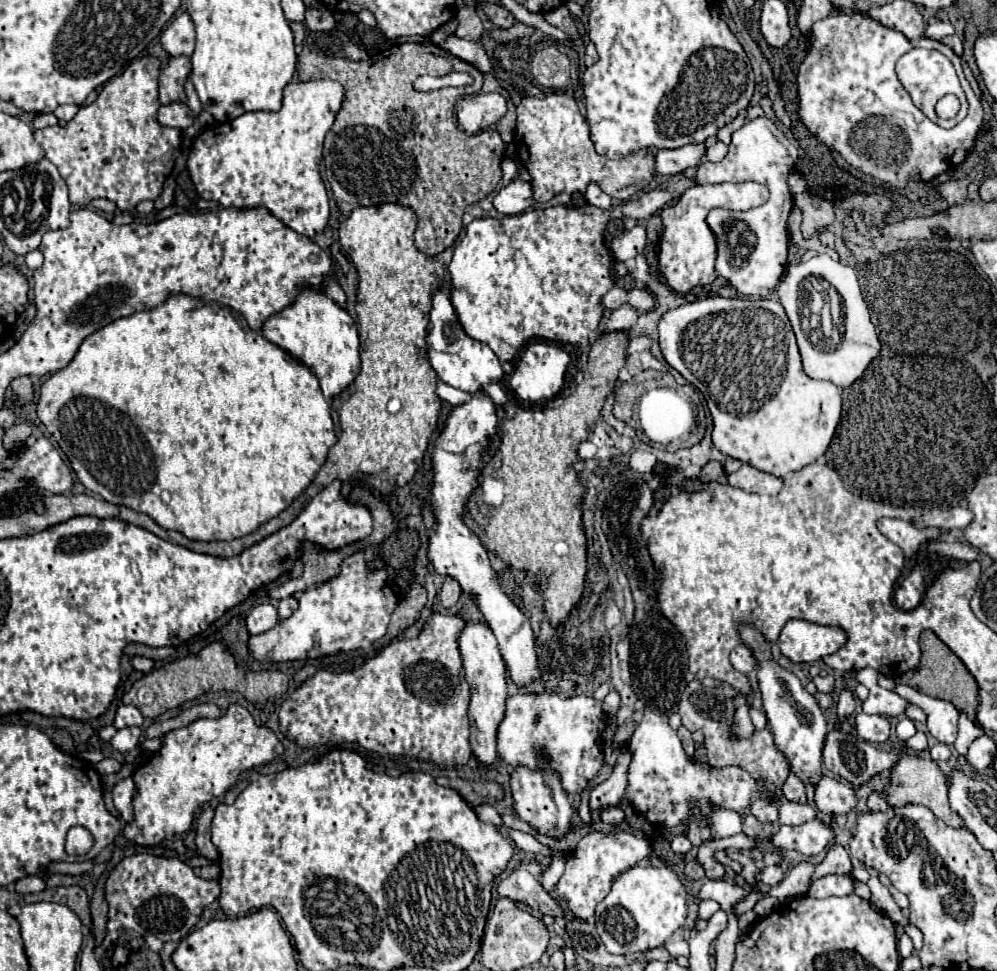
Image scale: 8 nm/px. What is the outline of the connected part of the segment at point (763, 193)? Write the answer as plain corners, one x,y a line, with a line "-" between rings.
722,183
722,185
694,185
686,189
674,205
666,205
660,213
662,223
664,223
664,233
660,241
658,267
668,287
678,293
688,293
696,285
708,285
716,279
716,273
714,273
716,245
714,245
714,235
710,233
710,227
706,225
706,213
712,207
746,211
746,209
764,205
766,201
768,201
766,185

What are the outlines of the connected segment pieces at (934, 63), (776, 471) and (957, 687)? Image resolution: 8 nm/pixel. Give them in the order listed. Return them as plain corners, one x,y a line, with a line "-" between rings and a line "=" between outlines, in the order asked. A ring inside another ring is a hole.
912,49
912,51
908,51
906,55
900,57
900,61
898,61
898,65
896,65
896,73
898,73
898,79
902,81
902,85
906,87
906,91
910,93
914,105
916,105
928,119
932,119
934,123
938,123
938,125
942,125
942,127
952,127
954,123
960,123
960,121
966,117
968,103
966,103
964,91
962,91
962,87
960,87
958,75
956,75
956,71
954,71
954,67
952,67
952,63
948,61
946,55
942,55
942,53
938,53
938,51
928,51
928,49
-
948,93
956,95
956,97
960,99
962,107
960,107
960,111
958,111
958,115
956,115
954,119
944,121
944,119
940,119
940,117
936,115
934,105
936,105
936,101
938,101
940,97
944,97
944,95
948,95
=
706,297
684,303
660,317
658,333
660,349
668,365
706,397
714,419
712,441
720,453
774,477
798,471
824,455
840,421
840,389
830,381
814,381
804,373
792,325
776,299
=
924,631
920,635
920,649
922,649
922,661
920,661
918,669
904,673
896,681
918,689
924,695
950,701
958,711
964,711
972,721
976,721
976,709
980,705
980,695
978,695
978,683
976,683
974,675
964,667
964,663
932,631

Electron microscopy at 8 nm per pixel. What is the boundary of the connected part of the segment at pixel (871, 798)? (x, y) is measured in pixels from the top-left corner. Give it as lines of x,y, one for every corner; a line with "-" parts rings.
872,791
870,795
868,795
868,801
866,801
866,805
868,805
868,811
870,813
876,813
876,811
890,811
892,807
886,803
886,793
884,791

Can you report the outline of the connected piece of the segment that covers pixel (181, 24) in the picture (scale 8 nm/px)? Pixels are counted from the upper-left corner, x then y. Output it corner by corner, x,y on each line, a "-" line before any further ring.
186,11
172,19
172,23
164,29
160,43
166,49
166,53
172,57
192,55
192,51
194,51
194,23

